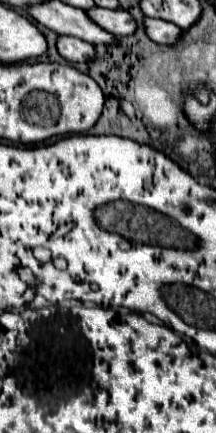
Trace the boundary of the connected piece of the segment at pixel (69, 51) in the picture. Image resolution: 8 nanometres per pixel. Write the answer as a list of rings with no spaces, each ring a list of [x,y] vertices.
[[[58,36],[56,48],[68,62],[90,62],[94,58],[94,46],[74,36]]]

